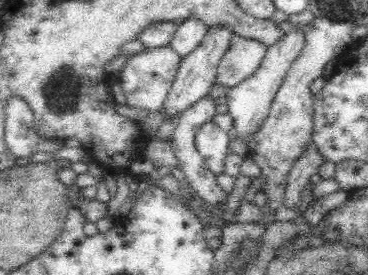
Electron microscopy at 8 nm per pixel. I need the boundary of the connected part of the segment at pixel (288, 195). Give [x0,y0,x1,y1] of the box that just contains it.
[282,144,325,210]

